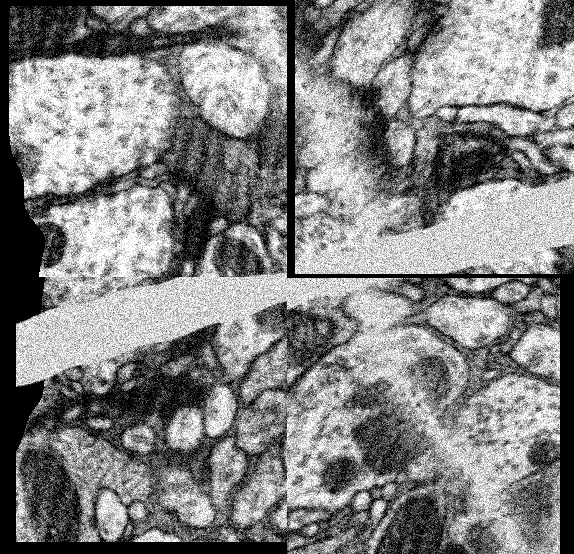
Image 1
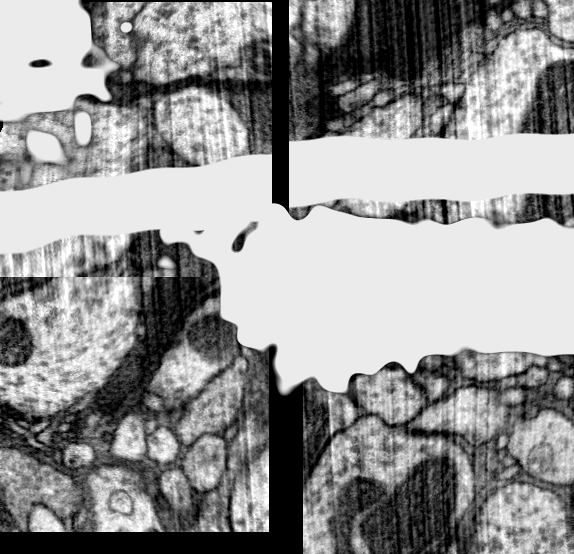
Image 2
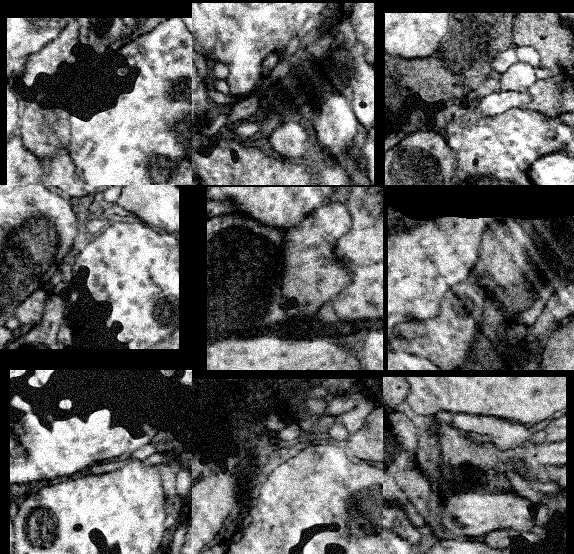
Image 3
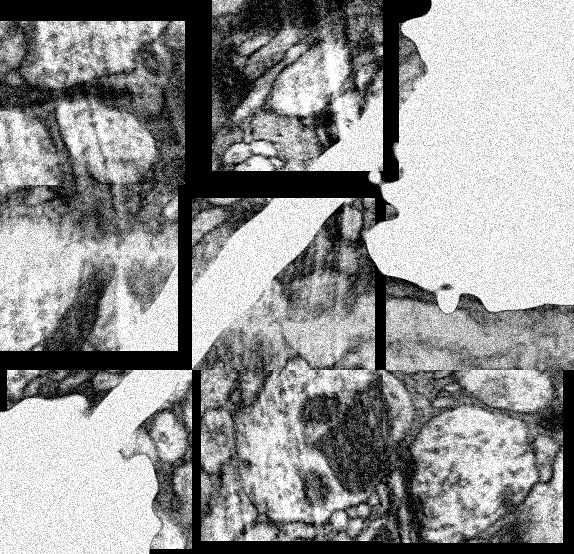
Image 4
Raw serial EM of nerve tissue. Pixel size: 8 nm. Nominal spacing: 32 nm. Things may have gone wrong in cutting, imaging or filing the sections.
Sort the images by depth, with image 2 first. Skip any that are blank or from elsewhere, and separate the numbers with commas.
2, 4, 1, 3

